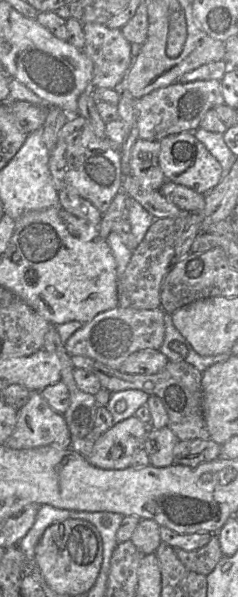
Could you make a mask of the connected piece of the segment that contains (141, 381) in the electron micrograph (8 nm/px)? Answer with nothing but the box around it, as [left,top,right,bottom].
[72,356,210,441]

